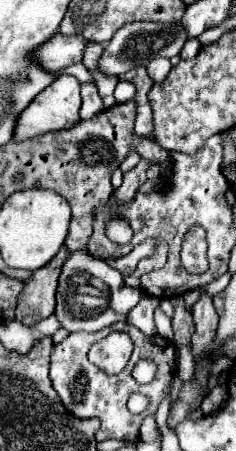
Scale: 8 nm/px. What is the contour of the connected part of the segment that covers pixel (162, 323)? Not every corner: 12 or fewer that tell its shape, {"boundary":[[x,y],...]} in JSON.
{"boundary":[[162,310],[154,312],[158,334],[172,340],[170,318]]}

